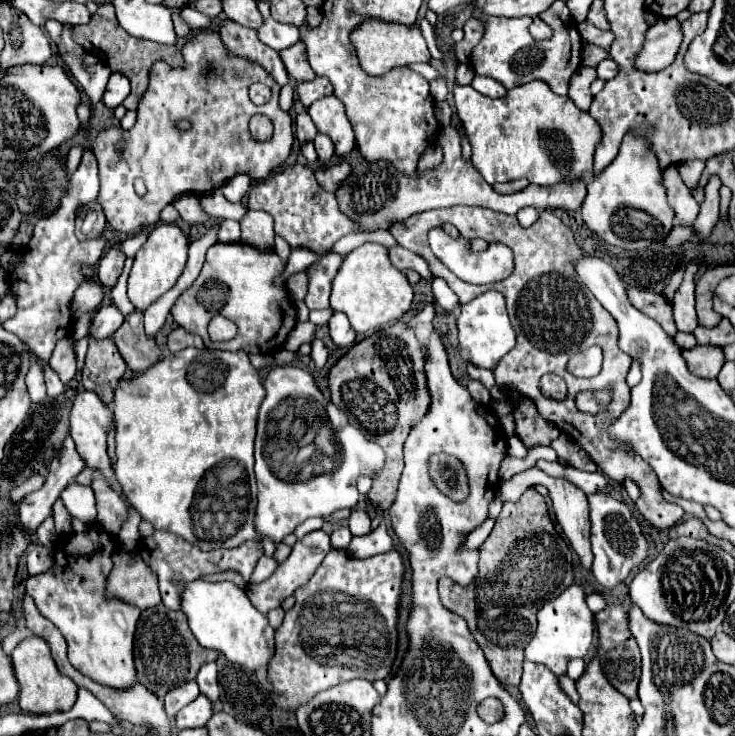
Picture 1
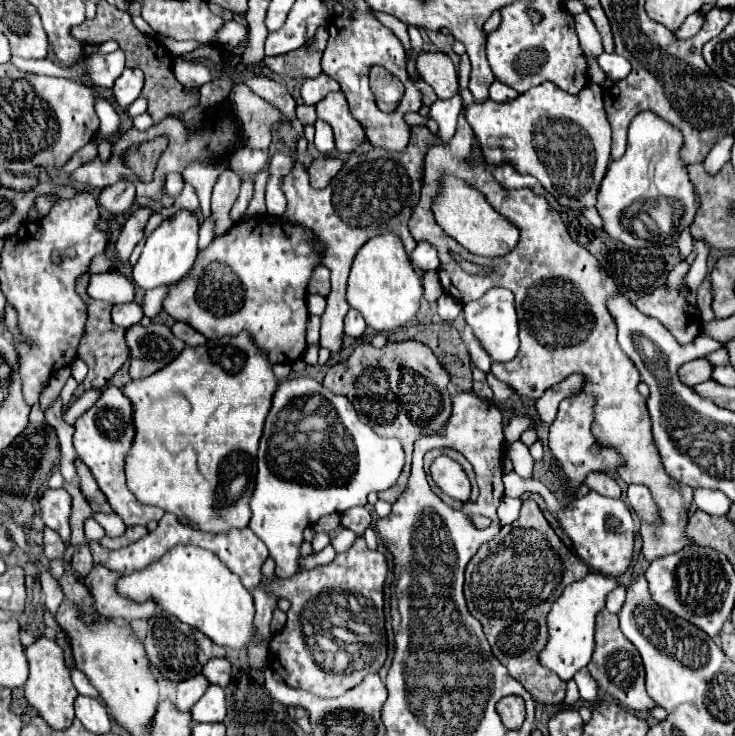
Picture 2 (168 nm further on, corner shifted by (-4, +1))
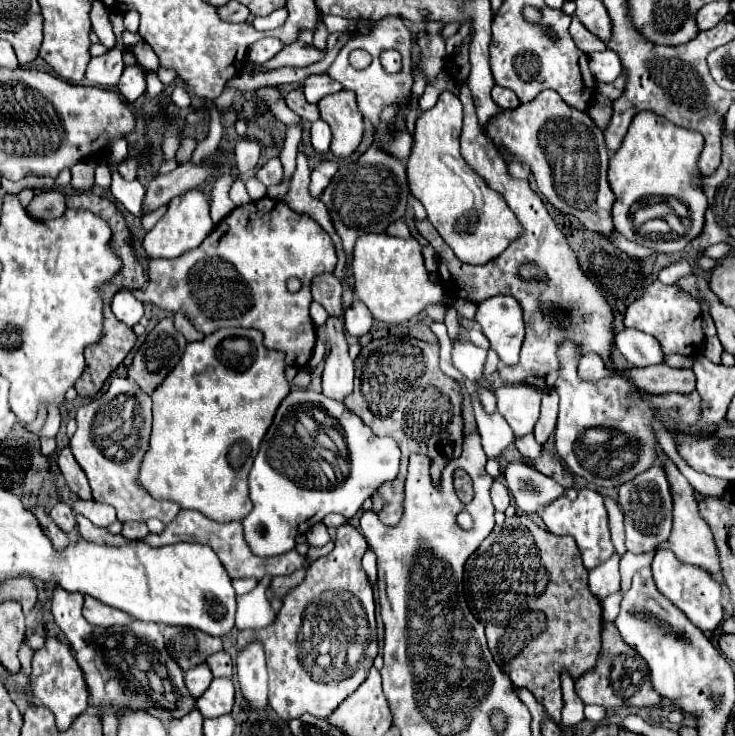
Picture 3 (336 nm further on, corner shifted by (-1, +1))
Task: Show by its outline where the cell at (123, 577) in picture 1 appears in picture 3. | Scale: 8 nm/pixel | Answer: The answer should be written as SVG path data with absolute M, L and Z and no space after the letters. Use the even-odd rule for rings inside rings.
M85 596L85 604L83 604L83 616L87 622L95 624L95 626L101 626L101 628L123 628L123 626L129 626L135 618L131 618L129 614L121 612L121 610L115 610L111 606L105 606L103 602L97 602L89 596Z

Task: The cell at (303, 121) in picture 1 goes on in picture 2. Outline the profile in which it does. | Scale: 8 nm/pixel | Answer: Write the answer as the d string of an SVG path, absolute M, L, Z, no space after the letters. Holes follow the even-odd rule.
M298 104L298 106L296 106L296 116L298 116L298 120L300 120L304 126L314 124L314 122L316 122L316 106Z

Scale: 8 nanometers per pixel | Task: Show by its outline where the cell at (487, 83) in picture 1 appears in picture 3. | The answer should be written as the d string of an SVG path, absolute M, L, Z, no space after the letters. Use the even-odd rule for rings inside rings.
M495 86L493 88L493 100L499 108L507 110L507 108L517 108L519 106L519 98L513 90L509 88L503 88L503 86Z

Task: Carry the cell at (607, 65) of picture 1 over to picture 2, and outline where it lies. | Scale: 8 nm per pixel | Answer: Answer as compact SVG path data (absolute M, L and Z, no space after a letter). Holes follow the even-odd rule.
M602 52L600 56L598 56L598 64L600 64L600 68L604 70L604 74L608 76L608 78L614 78L614 80L622 80L622 78L626 78L628 74L630 74L630 62L626 62L622 56L618 56L616 52L612 52L612 54L606 54L606 52Z

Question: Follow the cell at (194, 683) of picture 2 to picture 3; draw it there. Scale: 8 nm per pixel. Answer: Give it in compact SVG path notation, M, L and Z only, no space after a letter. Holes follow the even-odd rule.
M205 664L195 666L185 672L185 686L187 686L191 698L195 698L195 700L207 690L211 680L213 680L213 674L211 674L209 666L205 666Z

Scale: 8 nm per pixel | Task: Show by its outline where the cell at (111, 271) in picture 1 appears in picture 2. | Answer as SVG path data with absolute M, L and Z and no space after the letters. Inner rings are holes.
M142 206L142 208L138 208L138 210L126 220L126 224L124 224L122 232L120 232L120 238L118 238L118 242L116 242L116 258L118 258L120 262L126 262L126 260L130 258L134 246L142 240L146 222L148 222L148 218L150 218L152 214L154 214L152 208Z

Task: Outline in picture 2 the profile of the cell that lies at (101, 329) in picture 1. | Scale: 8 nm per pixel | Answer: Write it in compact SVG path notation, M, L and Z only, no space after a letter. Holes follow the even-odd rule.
M126 302L126 304L116 304L112 308L112 322L124 328L130 328L134 324L138 324L142 320L144 312L140 308L140 304L136 302Z

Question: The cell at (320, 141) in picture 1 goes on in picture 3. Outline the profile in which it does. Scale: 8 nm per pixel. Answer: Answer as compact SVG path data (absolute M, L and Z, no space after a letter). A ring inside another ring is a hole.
M323 120L313 122L313 126L311 126L311 142L313 142L313 148L317 152L329 152L331 128L329 128L327 122L323 122Z

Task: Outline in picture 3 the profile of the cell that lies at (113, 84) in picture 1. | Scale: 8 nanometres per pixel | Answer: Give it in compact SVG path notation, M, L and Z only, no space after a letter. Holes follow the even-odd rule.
M127 66L121 74L117 90L125 96L125 100L129 104L135 102L145 92L145 76L141 74L141 68L139 66Z

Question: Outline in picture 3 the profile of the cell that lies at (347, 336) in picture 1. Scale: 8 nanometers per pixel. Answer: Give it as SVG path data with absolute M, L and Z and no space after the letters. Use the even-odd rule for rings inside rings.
M357 298L353 300L353 304L349 306L349 310L345 312L345 330L355 336L361 338L363 334L367 334L371 330L371 314L369 310L363 306L363 302L359 302Z

